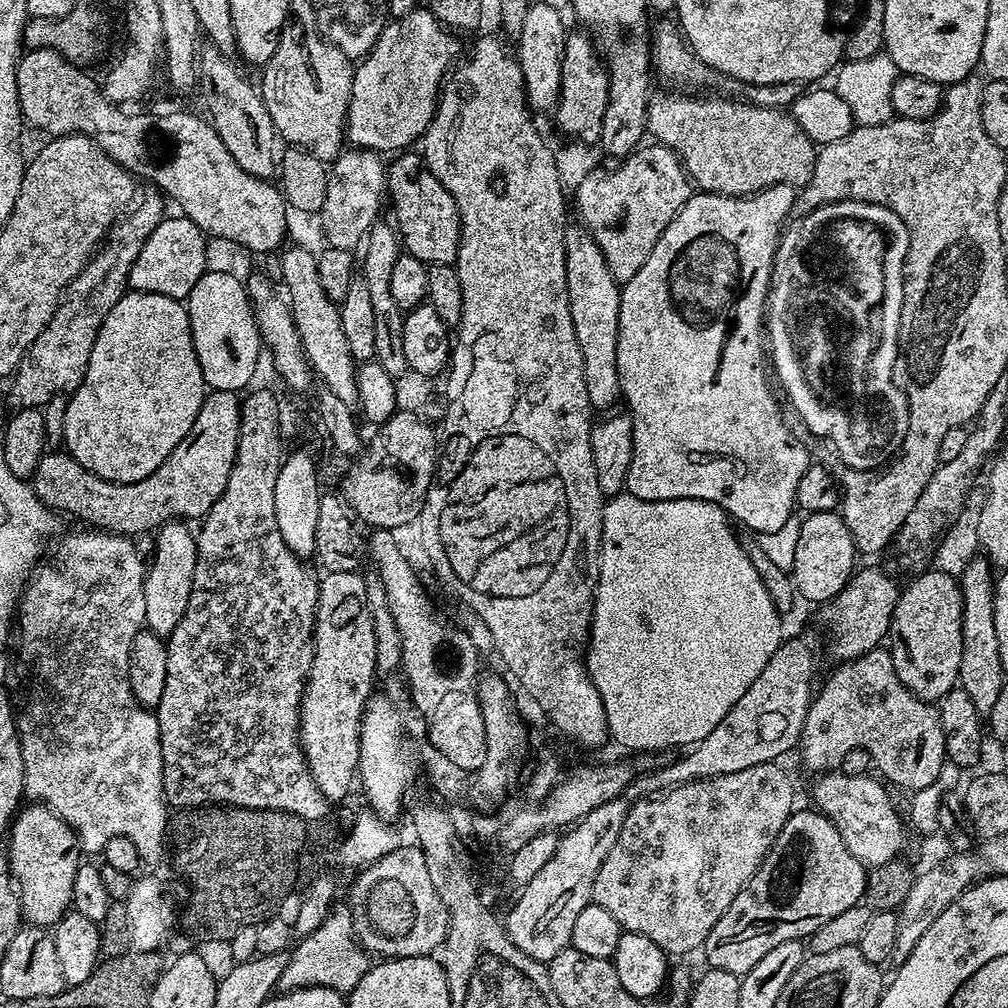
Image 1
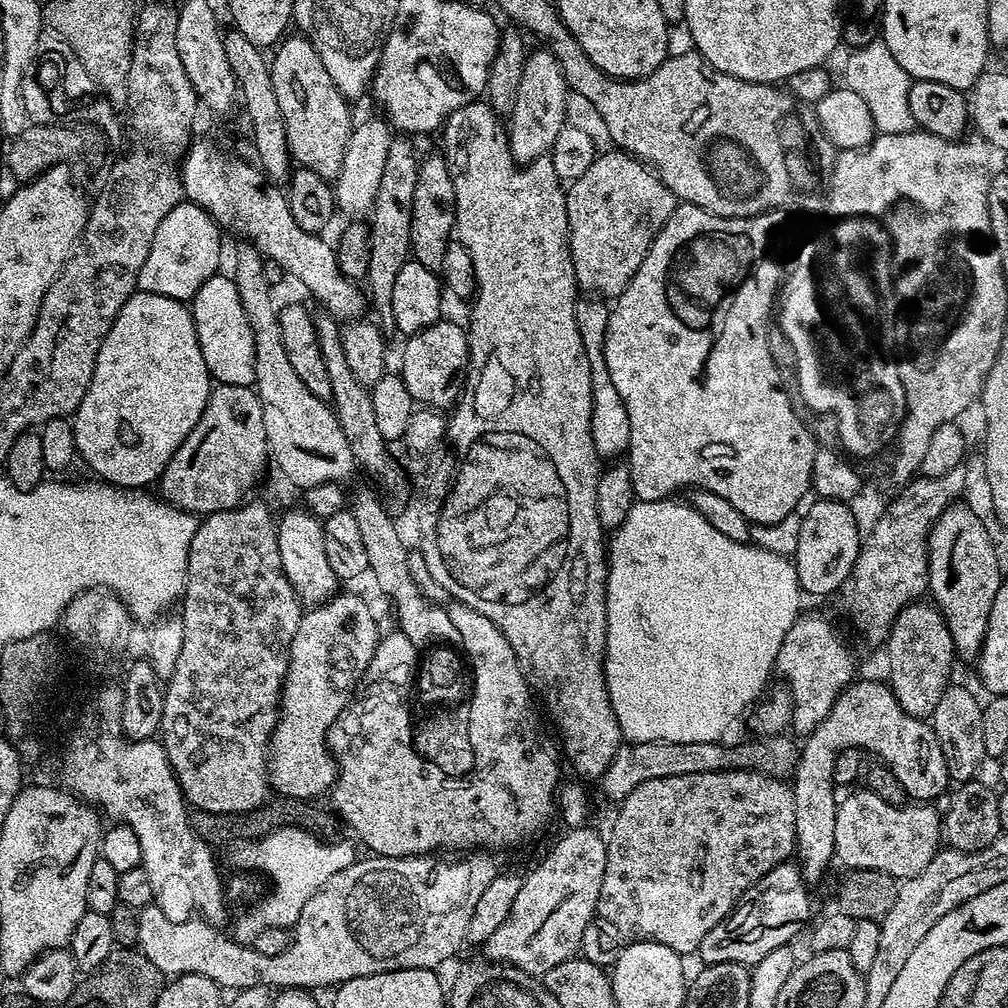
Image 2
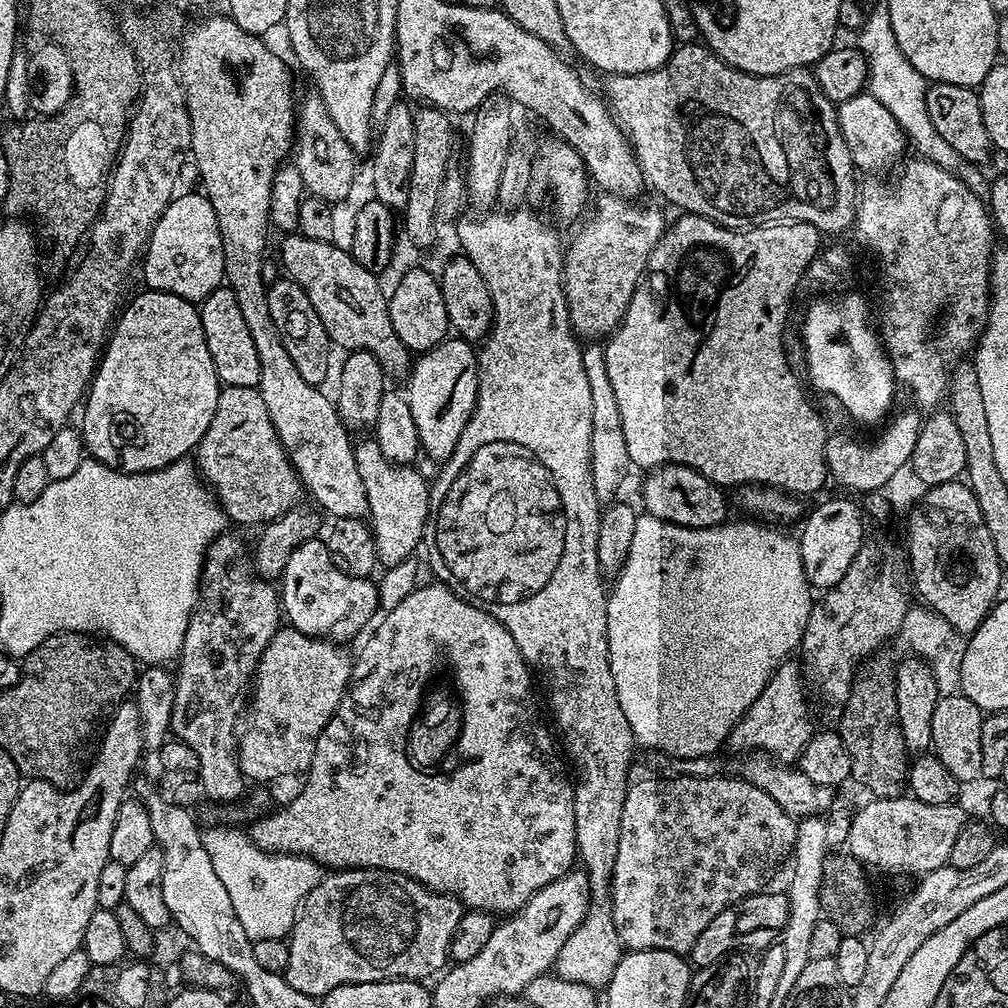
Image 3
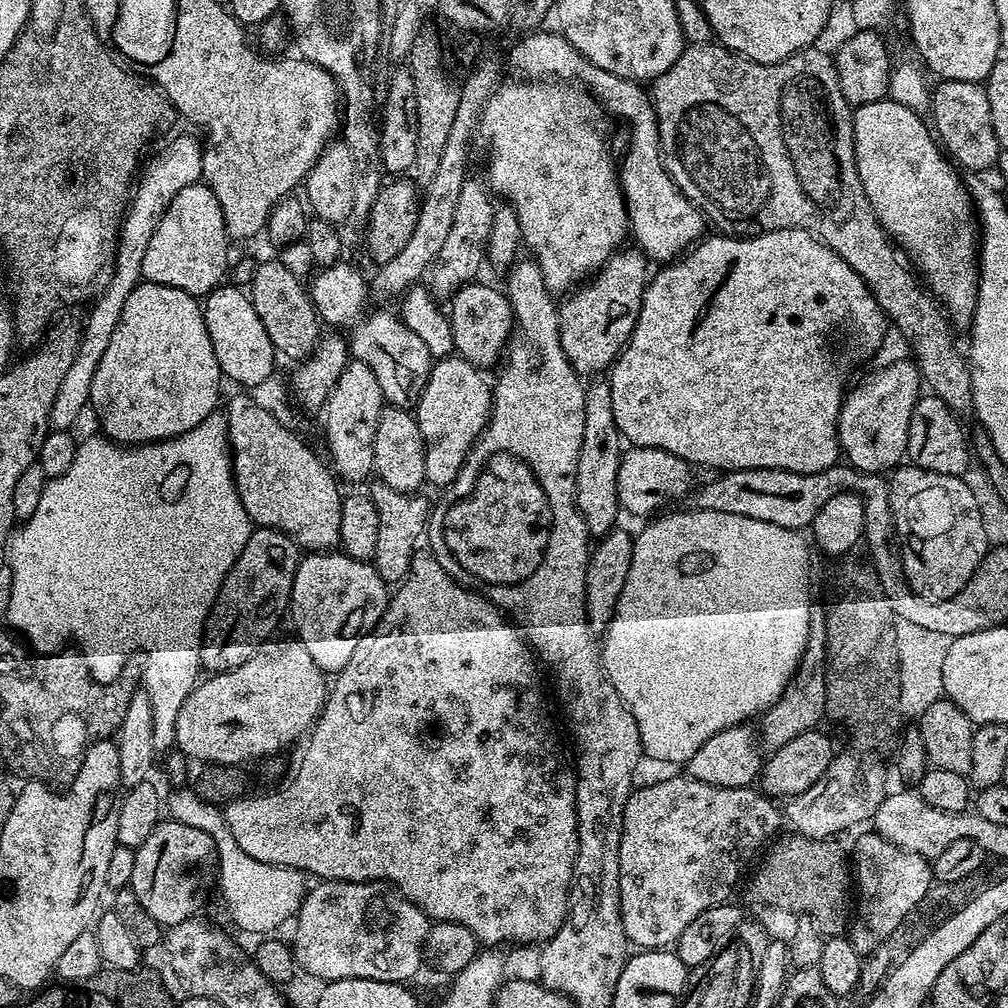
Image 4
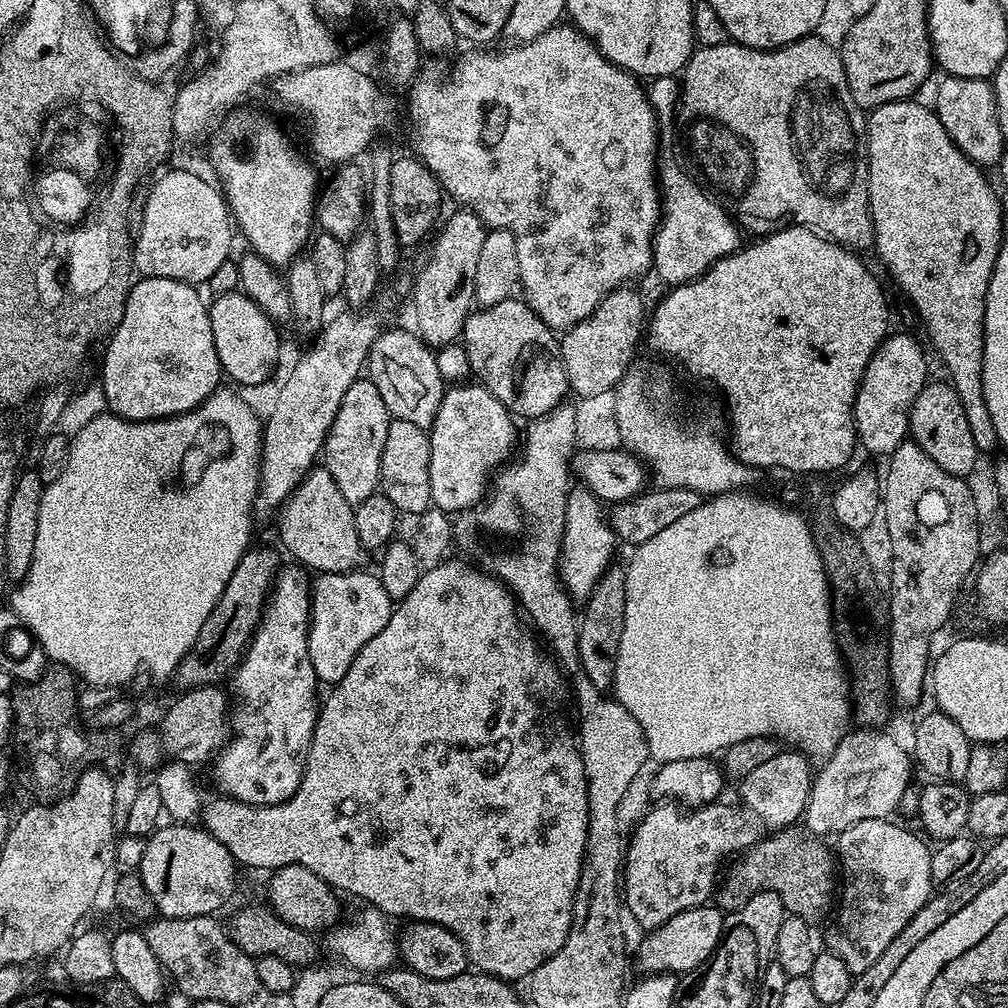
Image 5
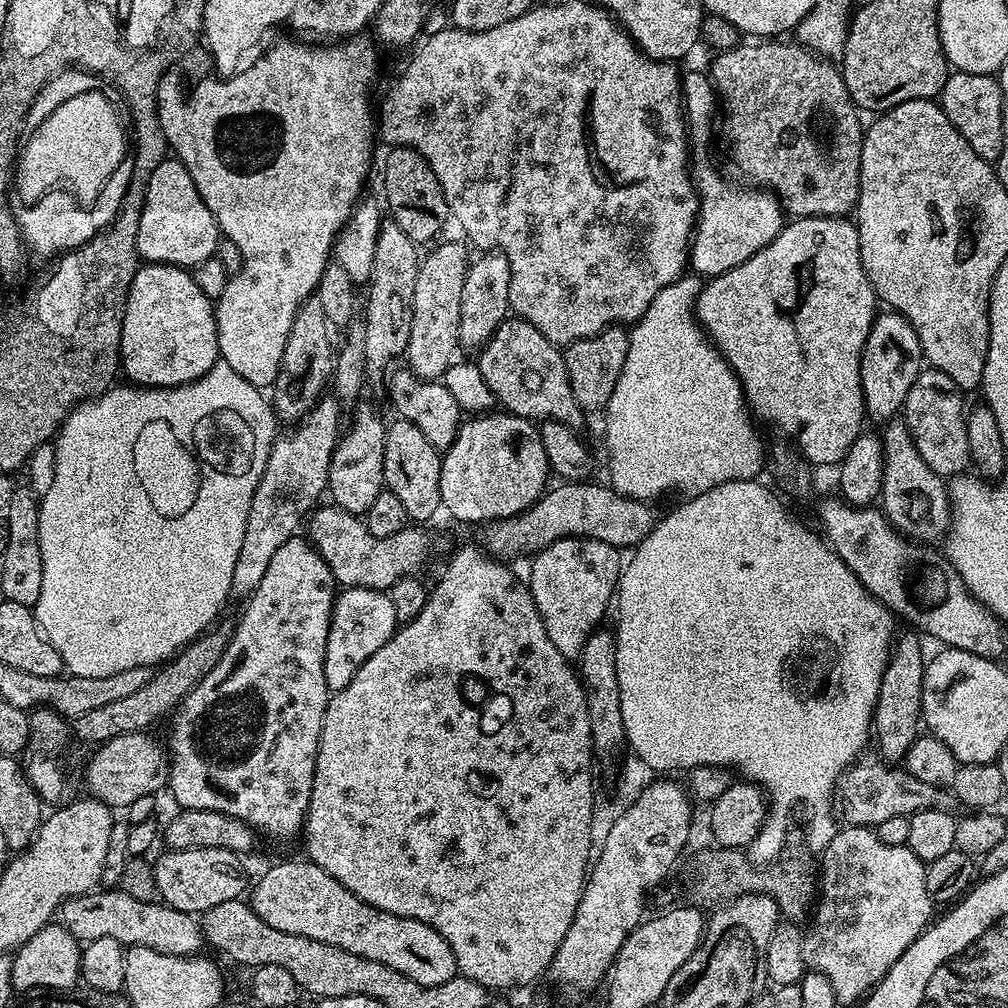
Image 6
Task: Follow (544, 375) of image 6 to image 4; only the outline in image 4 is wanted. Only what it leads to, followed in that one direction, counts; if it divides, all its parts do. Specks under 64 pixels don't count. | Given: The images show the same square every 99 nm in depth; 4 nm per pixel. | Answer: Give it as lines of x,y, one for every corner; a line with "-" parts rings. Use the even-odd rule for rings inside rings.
481,282
466,284
455,293
448,305
451,337
457,355
477,370
489,370
501,361
514,332
515,320
507,295

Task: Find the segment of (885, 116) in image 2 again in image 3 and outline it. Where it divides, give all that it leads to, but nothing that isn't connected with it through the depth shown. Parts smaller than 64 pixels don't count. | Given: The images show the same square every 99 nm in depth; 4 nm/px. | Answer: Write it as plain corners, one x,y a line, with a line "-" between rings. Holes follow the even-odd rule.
877,3
876,9
866,18
866,22
855,33
855,47
859,48
868,63
868,79
866,81
867,91
872,93
890,114
894,114
894,122
904,131
907,143
916,147
915,155
922,160
934,162
936,166
942,166
950,174
960,179
975,196
987,197
990,192
989,177
984,177
981,165
971,164
964,160
938,130
934,130
934,122
930,122
930,112
926,110
926,94
928,93
929,81
924,79
914,66
902,54
898,47
898,38
894,38
894,30
890,26
890,14
887,3

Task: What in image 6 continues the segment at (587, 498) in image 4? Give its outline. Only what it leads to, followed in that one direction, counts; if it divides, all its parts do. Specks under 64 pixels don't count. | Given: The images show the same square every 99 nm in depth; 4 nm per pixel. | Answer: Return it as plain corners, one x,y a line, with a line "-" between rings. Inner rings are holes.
567,536
556,540
531,557
532,573
526,576
526,583
532,592
534,606
538,606
538,614
546,626
546,634
550,634
550,642
554,642
554,646
558,646
558,654
562,654
570,662
579,657
590,634
605,623
604,615
608,612
608,603
611,600
613,603
618,592
622,571
620,556
621,553
606,542
586,540
582,536

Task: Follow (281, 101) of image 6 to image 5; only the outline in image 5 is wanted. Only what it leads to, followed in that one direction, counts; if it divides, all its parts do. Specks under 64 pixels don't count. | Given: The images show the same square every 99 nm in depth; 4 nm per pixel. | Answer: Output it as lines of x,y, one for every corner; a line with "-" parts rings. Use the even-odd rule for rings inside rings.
229,111
211,133
208,160
216,171
215,179
223,191
239,235
241,232
248,239
247,247
272,264
287,266
303,253
300,252
303,248
305,251
314,232
314,213
318,203
316,172
296,153
291,138
270,117
260,112
240,111
-
239,290
215,297
208,313
223,375
240,384
266,383
280,356
280,336
276,333
277,325
271,315
262,311
249,296

